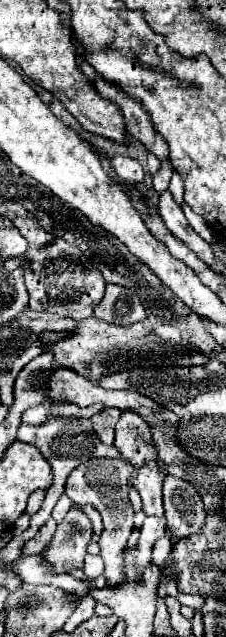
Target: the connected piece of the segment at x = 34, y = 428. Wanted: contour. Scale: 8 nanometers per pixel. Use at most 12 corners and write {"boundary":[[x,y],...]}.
{"boundary":[[89,419],[21,423],[17,439],[53,467],[53,485],[30,519],[31,539],[50,519],[69,473],[91,457],[119,459]]}

